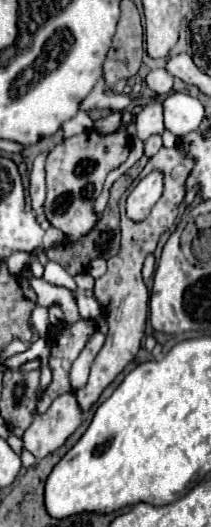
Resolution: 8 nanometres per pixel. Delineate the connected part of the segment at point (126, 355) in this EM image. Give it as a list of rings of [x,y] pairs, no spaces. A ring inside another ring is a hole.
[[[175,146],[175,148],[161,148],[155,156],[149,158],[147,166],[143,168],[143,172],[139,174],[139,178],[147,176],[153,170],[161,170],[165,174],[165,190],[163,196],[159,198],[159,202],[153,206],[151,214],[143,220],[143,222],[133,222],[129,220],[123,212],[121,212],[121,250],[115,258],[107,260],[107,272],[95,280],[95,298],[97,302],[103,306],[105,318],[109,322],[109,332],[105,338],[105,344],[101,348],[101,352],[97,354],[93,366],[91,366],[91,374],[89,374],[89,382],[77,390],[77,400],[79,406],[83,410],[89,410],[97,398],[101,396],[101,392],[115,380],[115,376],[135,358],[141,338],[145,334],[145,324],[147,324],[147,300],[149,300],[149,292],[147,286],[141,278],[141,268],[143,268],[143,260],[149,252],[155,250],[159,236],[169,230],[169,226],[175,224],[177,216],[179,216],[179,204],[183,202],[185,196],[185,176],[173,180],[171,178],[171,170],[175,164],[185,164],[187,166],[187,174],[191,172],[195,160],[187,158],[187,154]]]

